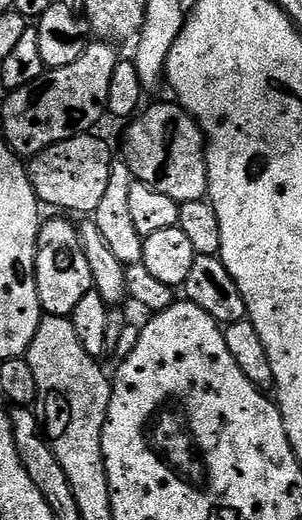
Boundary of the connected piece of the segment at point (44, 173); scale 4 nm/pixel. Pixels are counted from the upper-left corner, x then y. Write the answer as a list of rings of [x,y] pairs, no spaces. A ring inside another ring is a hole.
[[[87,133],[72,137],[68,141],[60,141],[29,160],[30,184],[38,194],[39,204],[46,206],[47,203],[50,207],[59,207],[62,210],[59,212],[62,213],[70,213],[66,211],[93,213],[96,205],[100,205],[100,200],[104,198],[104,188],[108,186],[112,154],[110,155],[109,145],[104,140],[97,139],[96,136],[97,134]]]

